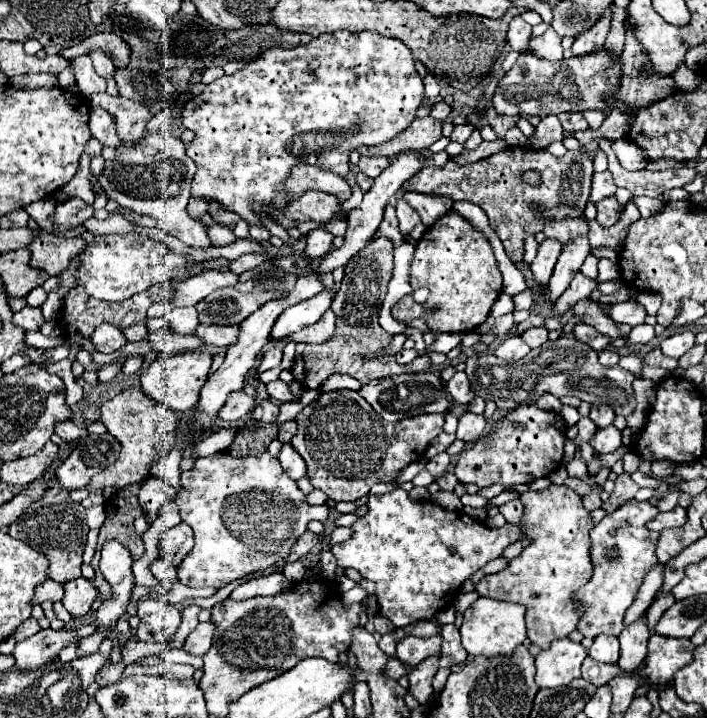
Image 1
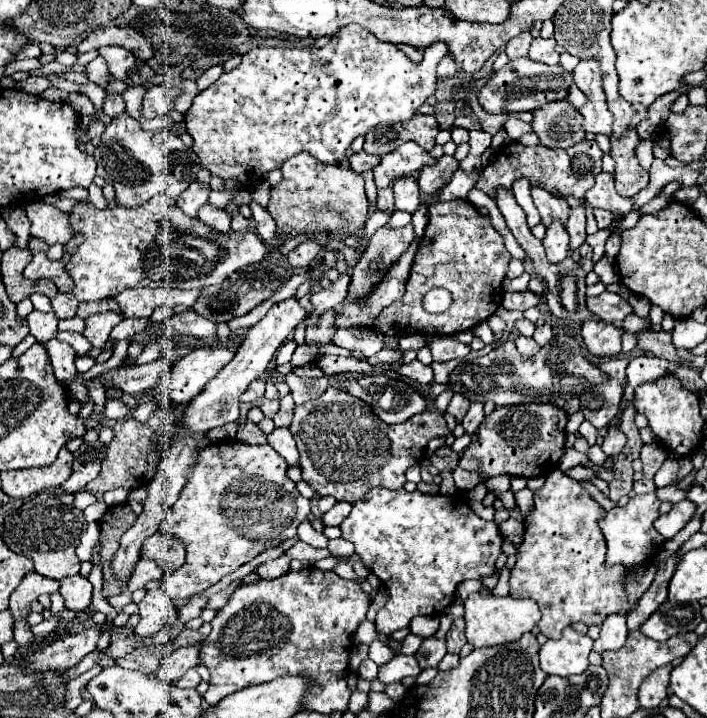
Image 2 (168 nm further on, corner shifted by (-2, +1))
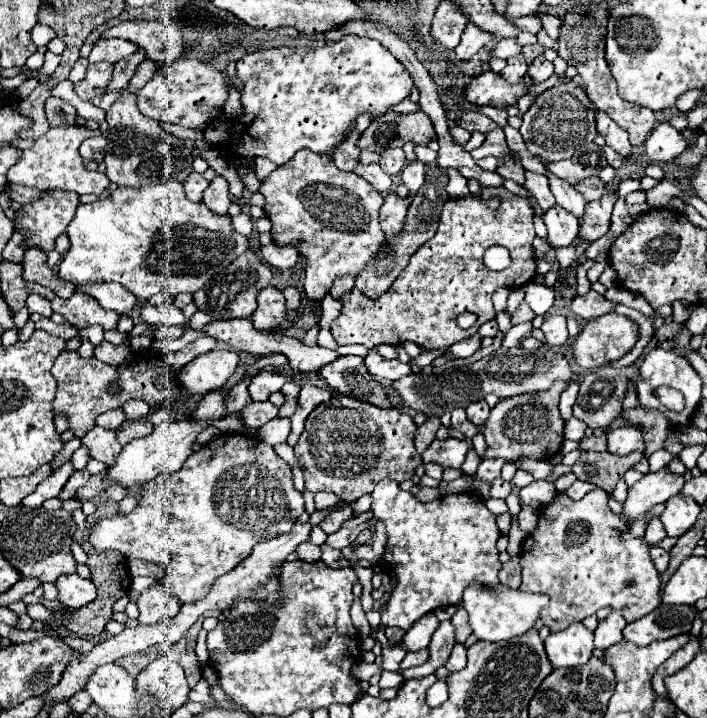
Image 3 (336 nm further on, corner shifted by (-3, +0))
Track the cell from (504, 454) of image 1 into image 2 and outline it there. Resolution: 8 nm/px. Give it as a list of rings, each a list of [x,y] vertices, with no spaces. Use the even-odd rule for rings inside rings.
[[[517,404],[517,406],[497,406],[485,416],[479,426],[475,440],[463,450],[459,466],[469,472],[479,472],[483,478],[491,476],[547,476],[559,464],[565,450],[565,424],[567,414],[555,404]]]

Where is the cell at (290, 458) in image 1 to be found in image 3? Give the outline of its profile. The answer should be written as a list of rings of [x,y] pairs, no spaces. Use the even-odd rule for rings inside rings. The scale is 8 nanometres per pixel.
[[[274,417],[264,427],[258,429],[258,437],[262,441],[266,441],[268,445],[286,443],[288,441],[288,433],[290,433],[290,419],[284,419],[284,417]]]

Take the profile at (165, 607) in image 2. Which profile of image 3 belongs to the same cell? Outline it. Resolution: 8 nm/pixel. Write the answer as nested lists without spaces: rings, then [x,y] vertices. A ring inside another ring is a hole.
[[[158,581],[150,589],[142,591],[136,605],[140,609],[138,623],[140,625],[156,625],[162,619],[174,617],[180,611],[182,603],[178,601],[178,597],[174,593],[170,593],[170,589],[166,589],[162,585],[162,581]]]

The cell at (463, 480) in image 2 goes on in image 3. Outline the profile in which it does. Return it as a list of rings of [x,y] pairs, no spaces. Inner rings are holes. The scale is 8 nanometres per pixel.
[[[484,459],[480,465],[478,465],[478,471],[476,471],[476,479],[478,481],[486,481],[486,483],[494,483],[498,477],[500,477],[500,469],[504,465],[504,459]]]

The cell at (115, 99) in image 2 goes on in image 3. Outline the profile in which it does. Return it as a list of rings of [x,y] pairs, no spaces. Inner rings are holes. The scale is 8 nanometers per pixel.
[[[140,49],[138,53],[114,63],[114,73],[112,73],[112,81],[108,83],[108,89],[104,89],[104,93],[112,93],[112,91],[122,91],[128,87],[128,81],[132,79],[138,63],[144,59],[144,51]]]

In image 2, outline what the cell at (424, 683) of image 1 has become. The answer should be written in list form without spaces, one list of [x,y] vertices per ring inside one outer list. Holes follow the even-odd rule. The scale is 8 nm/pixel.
[[[431,636],[431,638],[425,638],[425,640],[421,642],[415,658],[417,658],[417,662],[421,664],[421,668],[425,670],[425,668],[431,668],[431,666],[439,666],[441,658],[445,656],[445,652],[447,652],[445,640],[439,640],[439,638]]]

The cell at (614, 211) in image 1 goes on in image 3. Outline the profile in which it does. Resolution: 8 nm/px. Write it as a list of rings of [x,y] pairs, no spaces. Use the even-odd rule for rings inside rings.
[[[606,195],[606,197],[586,205],[586,215],[584,215],[584,221],[580,227],[582,239],[596,241],[608,231],[614,203],[616,203],[616,195]]]

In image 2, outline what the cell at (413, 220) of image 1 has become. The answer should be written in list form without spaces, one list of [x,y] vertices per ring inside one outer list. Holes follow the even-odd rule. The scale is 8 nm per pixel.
[[[401,176],[393,184],[395,190],[395,208],[405,212],[415,212],[419,208],[419,186],[415,176]]]

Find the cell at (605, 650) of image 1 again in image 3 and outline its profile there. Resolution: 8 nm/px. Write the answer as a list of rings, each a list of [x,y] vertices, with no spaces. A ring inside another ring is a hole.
[[[612,611],[604,623],[600,623],[594,631],[594,645],[596,649],[608,649],[610,645],[616,645],[620,643],[624,637],[622,637],[622,631],[626,627],[626,621],[620,613]]]

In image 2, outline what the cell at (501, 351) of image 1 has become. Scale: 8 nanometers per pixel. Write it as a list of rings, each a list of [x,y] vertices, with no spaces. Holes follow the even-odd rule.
[[[517,336],[515,344],[517,344],[517,350],[525,356],[535,356],[541,350],[541,346],[533,338],[525,338],[525,336]]]

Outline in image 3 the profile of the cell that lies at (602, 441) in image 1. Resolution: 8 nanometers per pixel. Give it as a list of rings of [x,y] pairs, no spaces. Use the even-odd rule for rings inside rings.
[[[620,427],[616,431],[608,431],[608,451],[614,455],[628,455],[632,451],[644,453],[642,431],[636,427]]]

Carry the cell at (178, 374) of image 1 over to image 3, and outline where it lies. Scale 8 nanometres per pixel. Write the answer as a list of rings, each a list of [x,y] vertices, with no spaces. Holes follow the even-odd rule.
[[[214,349],[184,365],[180,369],[178,381],[188,393],[204,395],[212,389],[220,389],[232,377],[238,361],[238,353],[228,349]]]

